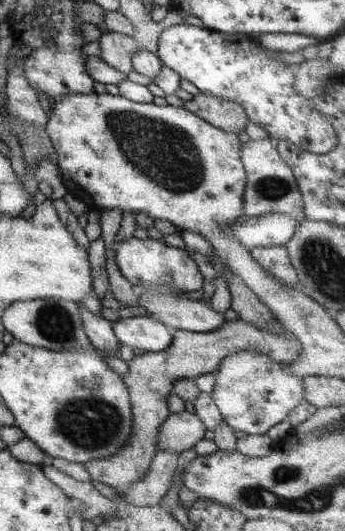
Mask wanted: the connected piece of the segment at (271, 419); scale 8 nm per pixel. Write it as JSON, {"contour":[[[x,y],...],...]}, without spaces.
{"contour":[[[245,351],[231,355],[214,375],[216,384],[210,395],[223,420],[249,435],[265,435],[271,427],[287,421],[289,413],[304,399],[302,379],[289,374],[283,364],[274,363],[265,355]]]}

